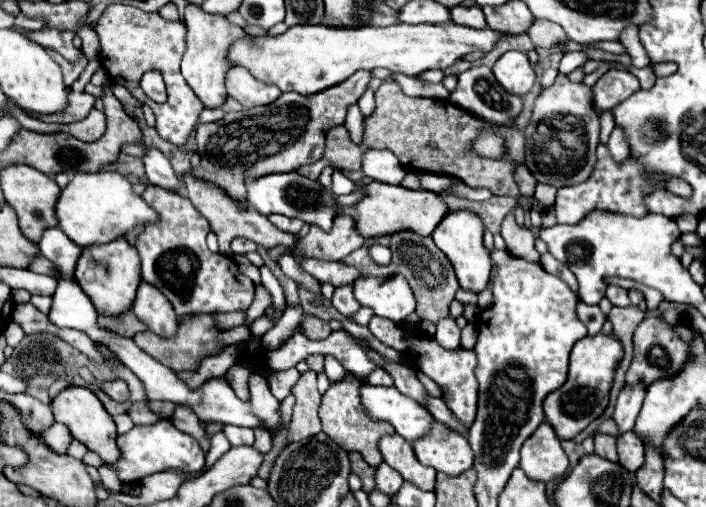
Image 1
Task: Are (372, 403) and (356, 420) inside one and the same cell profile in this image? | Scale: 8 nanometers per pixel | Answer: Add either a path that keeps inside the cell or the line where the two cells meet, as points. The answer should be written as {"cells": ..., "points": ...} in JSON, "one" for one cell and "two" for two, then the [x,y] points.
{"cells":"two","points":[[362,383],[361,389],[359,390],[362,411],[365,411],[365,414],[374,423],[389,423],[394,428],[394,433]]}

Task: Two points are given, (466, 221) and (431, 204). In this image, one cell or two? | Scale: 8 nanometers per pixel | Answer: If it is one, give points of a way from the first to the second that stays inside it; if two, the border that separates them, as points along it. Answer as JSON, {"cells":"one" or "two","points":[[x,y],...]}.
{"cells":"two","points":[[432,236],[433,232],[437,229],[437,226],[441,223],[441,220],[443,220],[443,218],[445,218],[445,216],[450,212]]}

